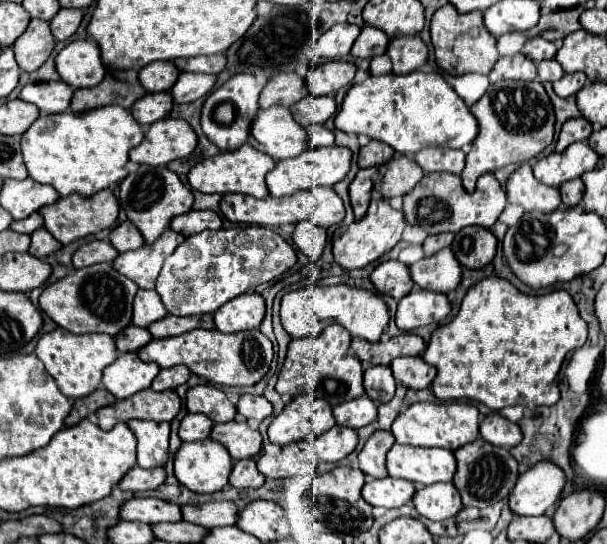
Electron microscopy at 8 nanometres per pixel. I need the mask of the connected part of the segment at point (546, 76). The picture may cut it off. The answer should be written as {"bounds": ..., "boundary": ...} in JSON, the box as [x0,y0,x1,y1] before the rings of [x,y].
{"bounds":[537,58,565,82],"boundary":[[[555,58],[539,62],[537,64],[537,70],[539,70],[537,72],[537,80],[539,82],[555,82],[555,80],[559,80],[565,74],[563,68],[561,68],[561,64]]]}

